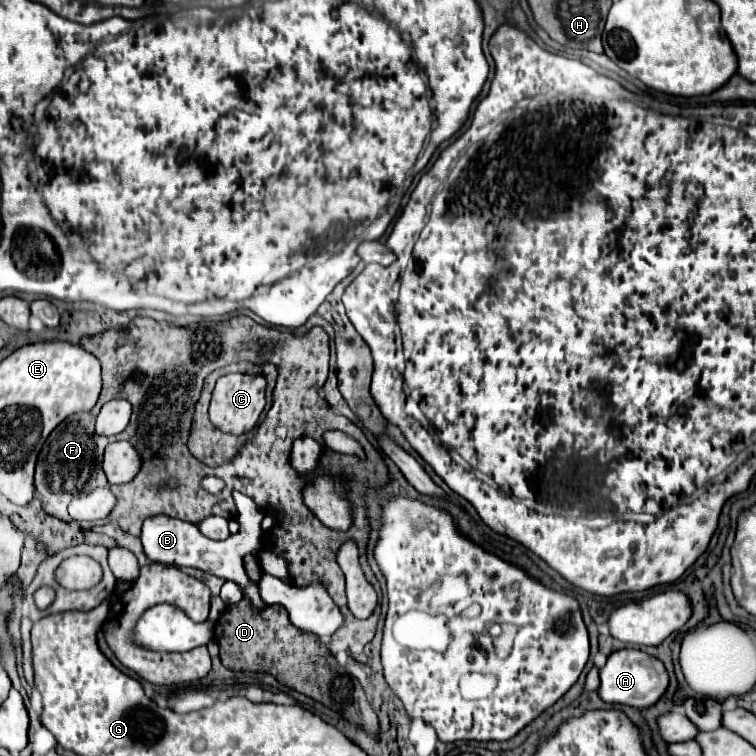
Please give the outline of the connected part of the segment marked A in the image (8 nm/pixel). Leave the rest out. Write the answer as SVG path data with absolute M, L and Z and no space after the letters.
M620 649L620 651L614 651L608 657L606 665L600 669L600 681L602 683L598 693L606 703L622 703L636 709L646 709L664 695L670 677L660 659L640 649Z

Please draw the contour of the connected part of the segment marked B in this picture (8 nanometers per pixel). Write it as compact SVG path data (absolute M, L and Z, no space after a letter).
M234 493L234 503L238 509L236 521L240 523L240 531L236 535L230 535L224 541L214 541L208 539L204 535L200 535L198 527L182 521L182 519L172 519L168 515L154 515L154 517L146 517L142 521L142 545L144 545L144 553L148 555L148 559L156 561L156 563L164 563L164 565L176 565L176 567L196 567L202 569L206 573L212 573L216 577L234 581L242 587L242 591L252 599L252 605L262 609L266 603L260 599L258 593L258 585L250 583L244 565L242 565L242 557L246 553L256 553L262 547L262 519L264 519L264 509L260 509L248 495L244 493Z

